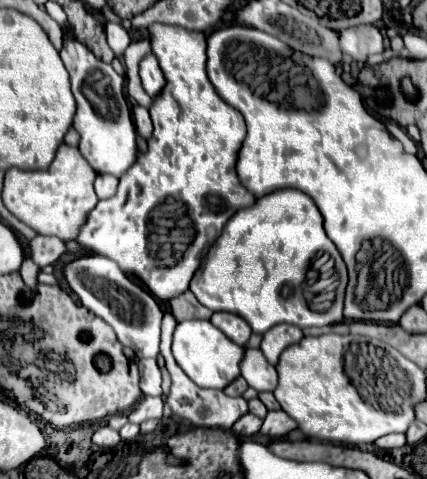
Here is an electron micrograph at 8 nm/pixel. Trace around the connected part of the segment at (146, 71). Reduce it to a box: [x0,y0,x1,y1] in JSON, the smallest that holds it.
[140,54,164,98]

